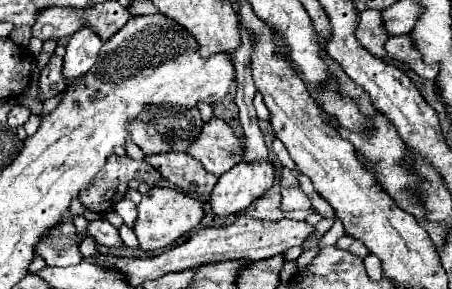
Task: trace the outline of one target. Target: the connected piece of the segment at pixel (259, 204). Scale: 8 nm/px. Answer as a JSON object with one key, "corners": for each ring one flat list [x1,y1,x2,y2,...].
{"corners":[[276,192,276,194,268,194,268,196,258,198,254,204,250,204,242,214,248,214,248,216,258,218,258,220,280,220,280,218,306,220,310,214,314,214,314,212,316,212,314,208,308,208,306,212,302,212,302,210,282,212,280,204,282,204,282,196,280,196,280,192]]}

